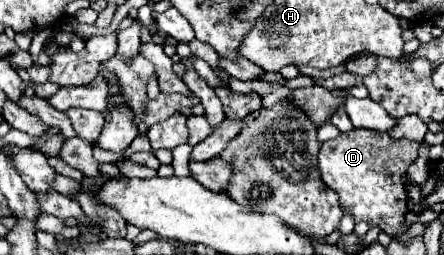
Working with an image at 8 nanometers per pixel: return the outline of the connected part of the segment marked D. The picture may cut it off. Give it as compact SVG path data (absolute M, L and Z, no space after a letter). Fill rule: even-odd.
M354 128L352 132L340 134L336 140L328 140L318 154L318 168L322 180L340 194L340 208L352 214L354 222L366 222L378 226L392 238L408 232L406 214L406 168L418 158L418 148L424 142L416 140L392 140L386 132L370 132L366 128Z

